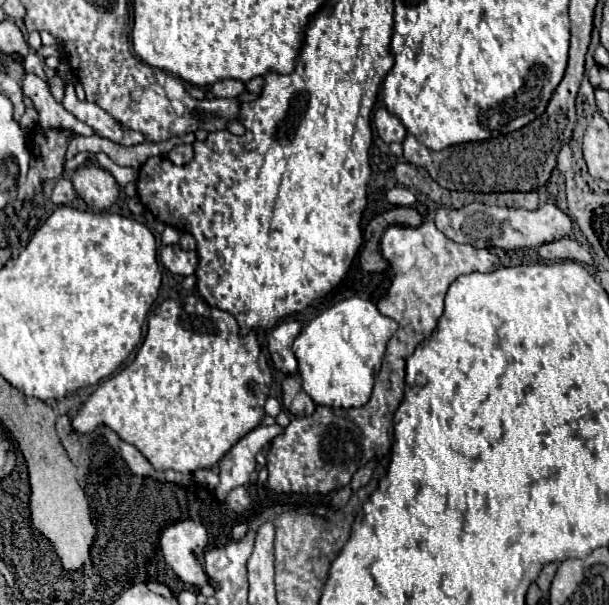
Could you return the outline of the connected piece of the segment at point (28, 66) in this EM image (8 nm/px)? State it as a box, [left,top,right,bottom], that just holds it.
[23,52,49,82]

